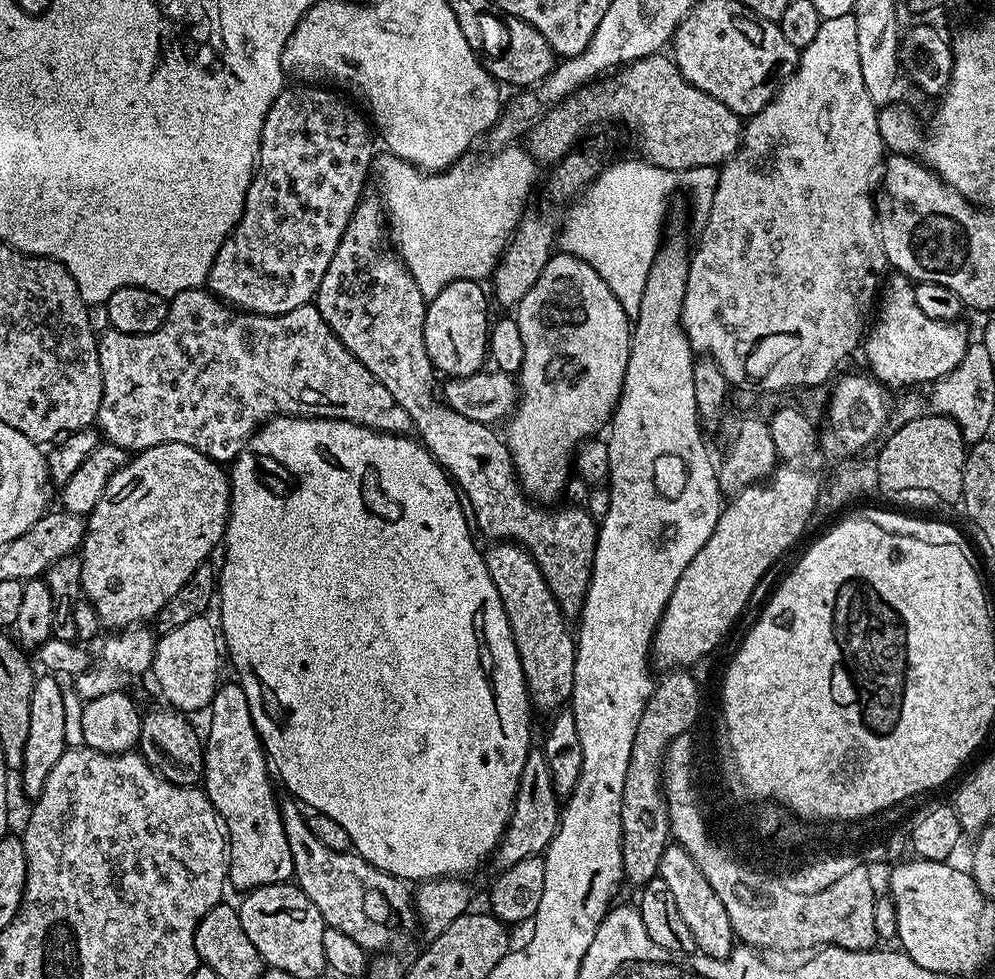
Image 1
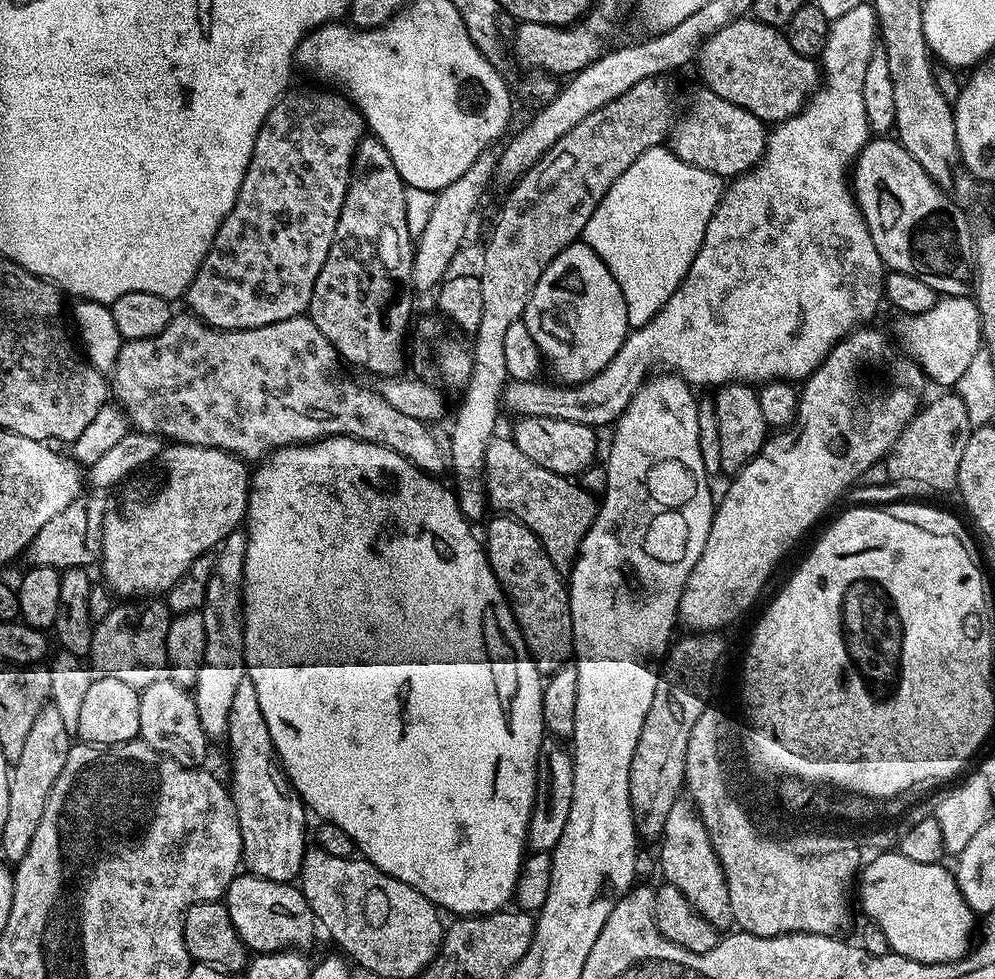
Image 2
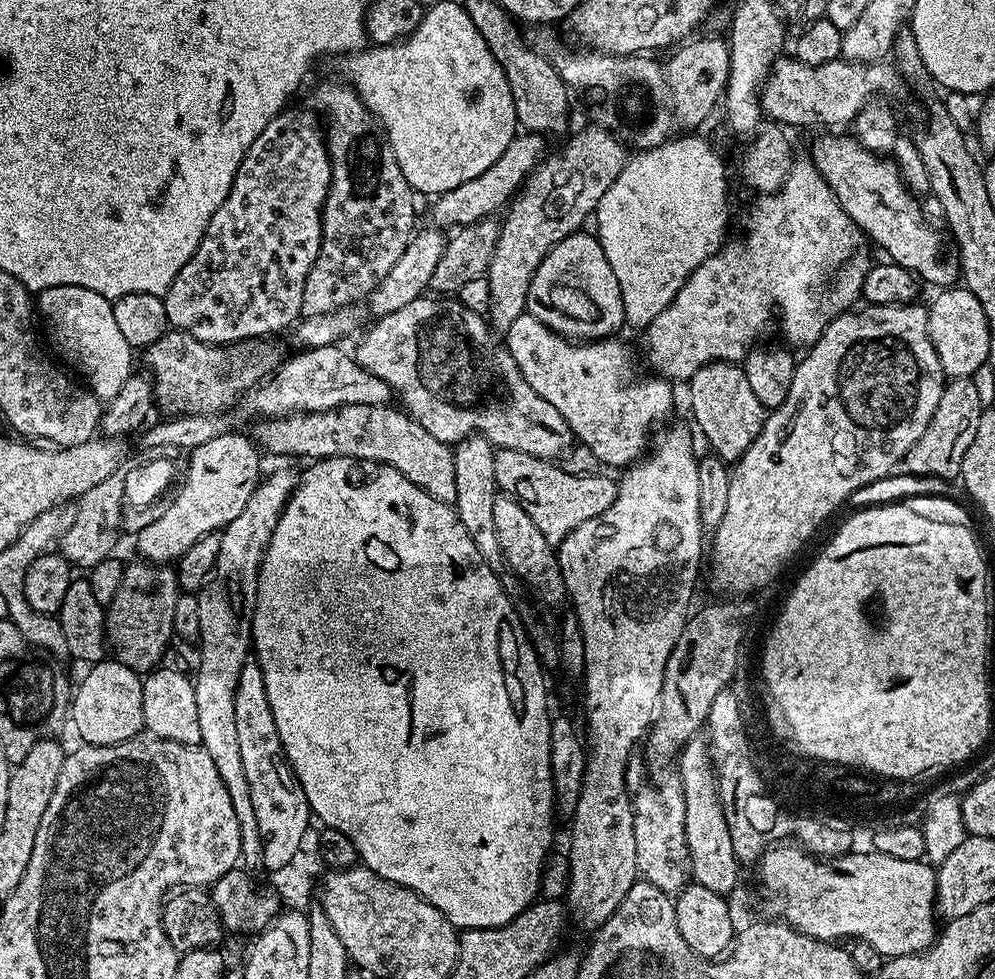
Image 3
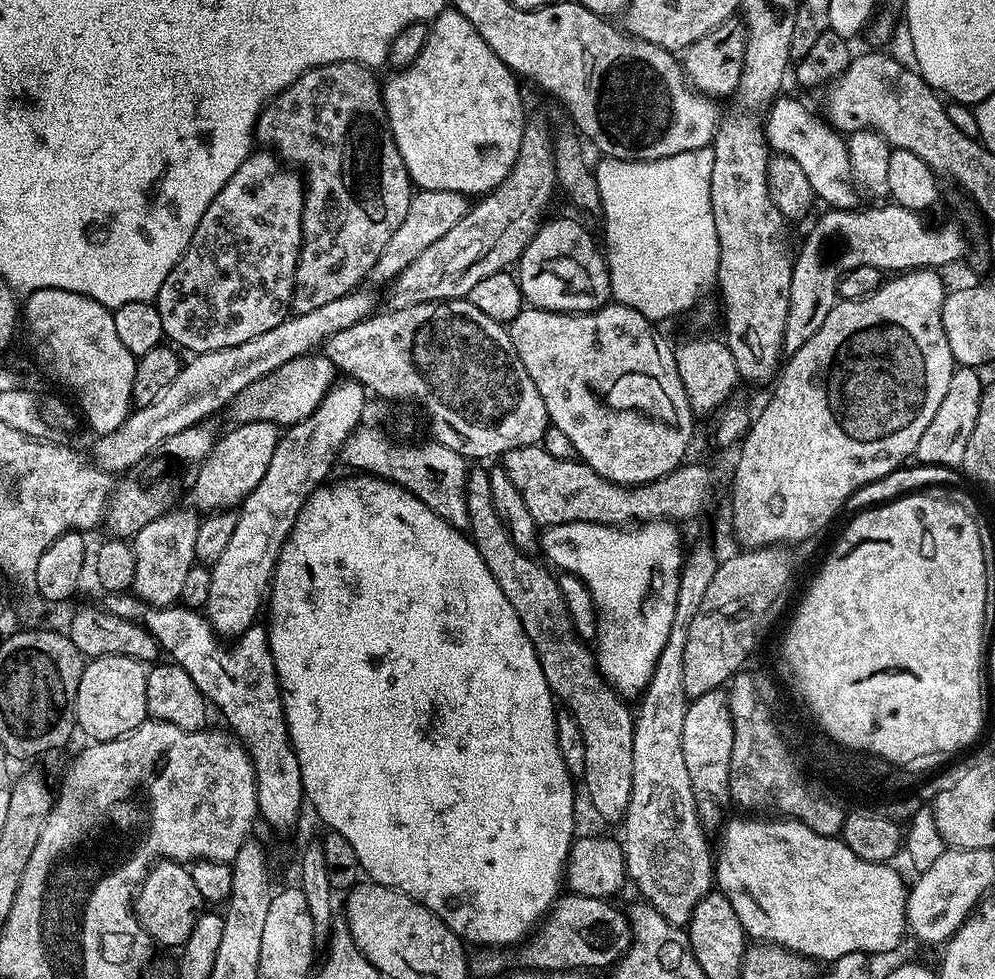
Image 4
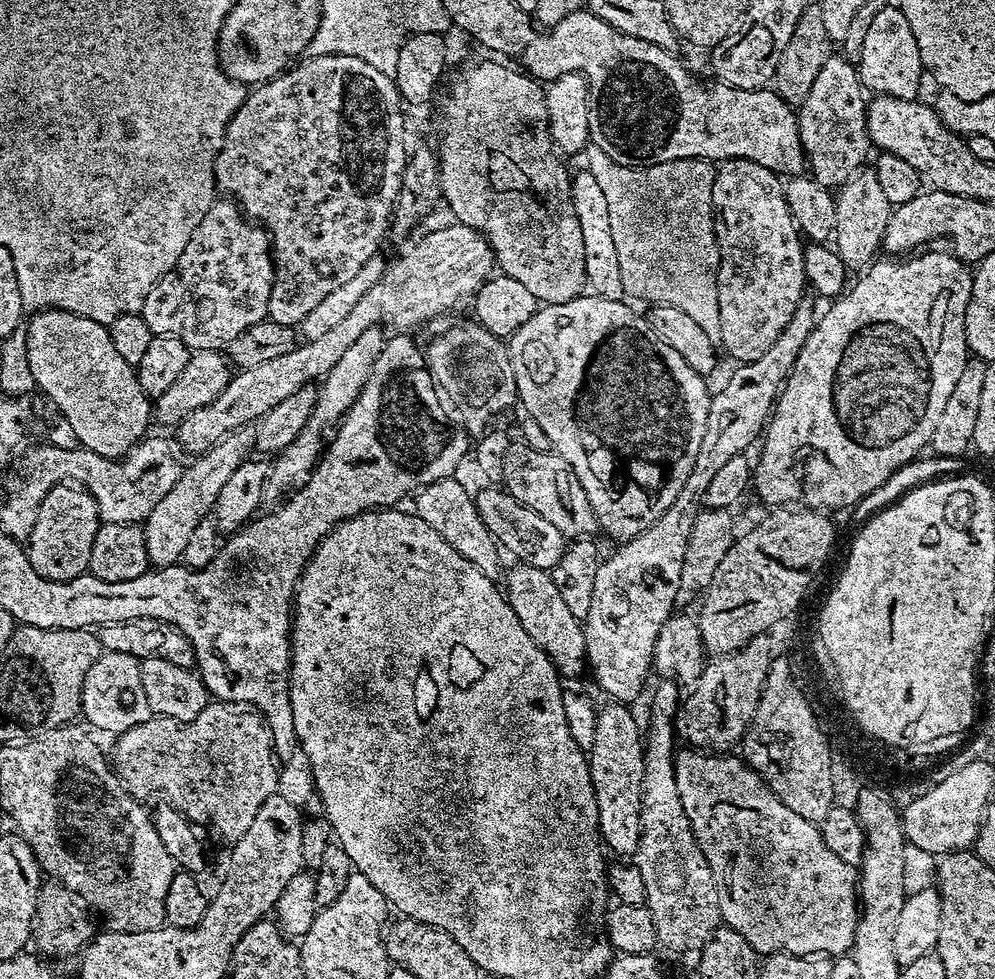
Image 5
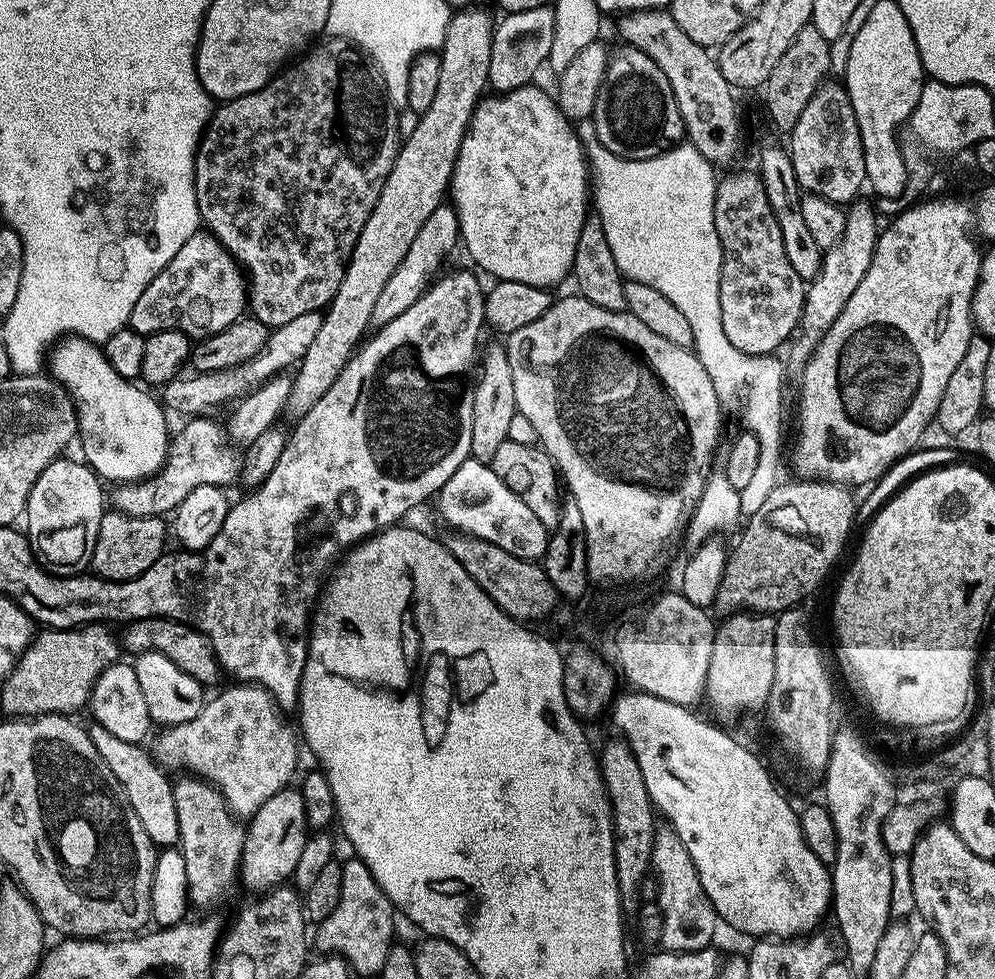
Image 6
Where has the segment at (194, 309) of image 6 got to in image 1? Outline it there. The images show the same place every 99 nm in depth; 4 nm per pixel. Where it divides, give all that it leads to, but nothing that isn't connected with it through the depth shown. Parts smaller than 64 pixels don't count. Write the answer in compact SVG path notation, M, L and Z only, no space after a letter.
M288 86L281 92L278 99L272 103L266 114L266 122L262 126L260 153L256 159L252 181L246 190L244 212L240 215L240 220L234 226L234 230L226 238L226 242L222 242L208 275L206 288L213 296L241 312L253 312L263 316L285 316L290 310L298 310L298 306L313 303L318 286L322 282L322 274L326 274L326 270L334 258L334 250L338 250L338 242L342 238L354 210L365 195L364 183L368 180L368 171L371 168L373 171L374 168L374 156L372 160L373 129L370 127L369 121L359 111L356 113L351 106L353 107L343 95L337 94L324 86Z

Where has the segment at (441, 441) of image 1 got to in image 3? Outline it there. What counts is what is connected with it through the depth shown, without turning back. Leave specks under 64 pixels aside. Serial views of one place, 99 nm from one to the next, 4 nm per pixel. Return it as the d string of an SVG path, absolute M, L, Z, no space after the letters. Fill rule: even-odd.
M340 78L335 79L328 80L316 88L315 107L328 111L326 143L328 158L332 161L332 181L324 210L320 213L322 238L318 258L314 258L310 274L306 274L306 290L302 294L302 313L305 317L326 314L335 308L367 298L379 286L382 278L390 274L394 262L402 258L417 227L416 204L412 201L414 189L406 182L402 166L398 166L398 158L394 158L394 150L390 146L388 135L384 133L384 127L380 125L375 114L364 105L351 84ZM496 448L494 458L494 478L498 482L500 492L512 496L530 514L534 526L546 537L546 542L558 546L582 522L590 522L590 518L598 518L610 506L616 497L617 481L604 474L576 475L568 473L559 463L543 460L532 454L524 454L519 450Z

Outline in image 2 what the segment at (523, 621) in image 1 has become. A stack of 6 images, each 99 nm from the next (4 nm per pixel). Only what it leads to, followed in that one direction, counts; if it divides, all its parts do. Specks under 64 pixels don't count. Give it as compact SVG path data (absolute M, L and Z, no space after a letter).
M503 514L493 515L487 524L488 529L482 532L482 540L486 545L488 561L518 622L518 630L526 642L528 653L540 673L557 672L574 656L565 577L554 566L554 562L550 562L542 542L538 542L538 538L525 524Z

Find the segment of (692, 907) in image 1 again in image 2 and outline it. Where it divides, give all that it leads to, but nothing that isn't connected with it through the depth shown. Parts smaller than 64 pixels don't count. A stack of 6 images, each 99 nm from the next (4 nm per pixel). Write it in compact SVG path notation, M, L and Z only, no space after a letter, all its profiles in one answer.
M681 798L674 802L670 815L666 818L664 835L658 847L660 847L660 872L664 875L663 879L678 886L678 890L686 894L687 900L717 931L725 931L724 928L728 926L730 928L735 923L730 903L730 890L726 886L718 854L710 842L710 834L702 822L700 811L691 799Z

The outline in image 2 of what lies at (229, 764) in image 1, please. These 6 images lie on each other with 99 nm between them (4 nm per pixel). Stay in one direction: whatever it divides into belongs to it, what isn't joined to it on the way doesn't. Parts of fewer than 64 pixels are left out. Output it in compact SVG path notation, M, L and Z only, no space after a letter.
M244 679L230 705L230 722L226 745L232 755L232 784L230 795L232 811L236 813L238 830L242 838L242 864L251 875L261 876L283 884L295 881L304 860L304 816L306 805L292 789L284 769L274 759L276 751L254 694L254 682Z

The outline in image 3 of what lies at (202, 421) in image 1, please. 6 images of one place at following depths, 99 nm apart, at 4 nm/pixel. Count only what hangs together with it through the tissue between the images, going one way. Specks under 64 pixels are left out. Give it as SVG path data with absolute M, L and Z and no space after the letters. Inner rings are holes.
M169 330L142 352L152 378L155 403L159 407L161 404L168 414L202 416L223 413L231 404L233 407L243 393L268 379L280 367L280 348L272 342L268 338L257 338L227 346L207 344L185 332ZM347 404L325 412L264 418L257 423L260 425L254 436L265 453L273 452L276 456L309 456L307 459L312 462L324 460L327 456L345 456L389 464L394 470L402 470L402 474L406 474L414 486L426 490L426 494L455 505L452 448L438 442L434 434L422 430L419 422L407 411L397 408L386 404Z

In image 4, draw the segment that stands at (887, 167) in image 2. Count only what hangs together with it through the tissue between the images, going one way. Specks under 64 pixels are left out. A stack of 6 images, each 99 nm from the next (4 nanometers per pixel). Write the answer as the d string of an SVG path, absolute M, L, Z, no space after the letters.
M787 94L777 96L772 107L767 109L764 120L764 135L768 138L769 149L794 158L794 162L802 166L817 201L825 200L832 210L855 209L858 189L852 180L847 139L817 116L802 101Z

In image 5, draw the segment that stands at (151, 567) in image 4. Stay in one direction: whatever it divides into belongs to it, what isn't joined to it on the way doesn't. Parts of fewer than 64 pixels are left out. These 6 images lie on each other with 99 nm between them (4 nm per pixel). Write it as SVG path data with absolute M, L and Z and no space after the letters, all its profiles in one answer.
M236 428L233 432L229 432L226 438L222 438L218 446L197 455L193 459L196 461L185 472L183 469L177 475L174 486L162 498L162 502L158 502L154 510L150 510L150 514L142 522L149 565L167 566L181 563L186 542L190 542L190 534L194 534L194 526L198 526L198 522L211 513L222 486L230 479L230 474L238 470L238 466L246 459L253 446L253 429Z

